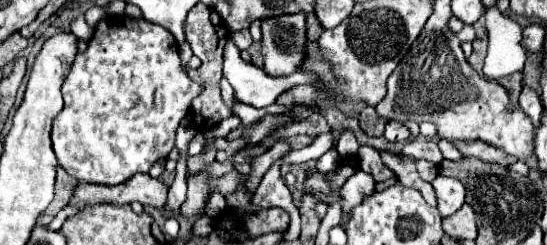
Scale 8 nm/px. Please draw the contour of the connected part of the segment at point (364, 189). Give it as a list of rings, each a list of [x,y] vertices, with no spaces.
[[[362,170],[356,172],[352,178],[348,178],[348,182],[342,186],[340,190],[340,200],[342,200],[342,218],[340,218],[340,226],[346,226],[348,214],[352,212],[352,208],[356,204],[360,204],[366,196],[370,196],[374,190],[374,180],[368,178],[368,174],[364,174]]]

